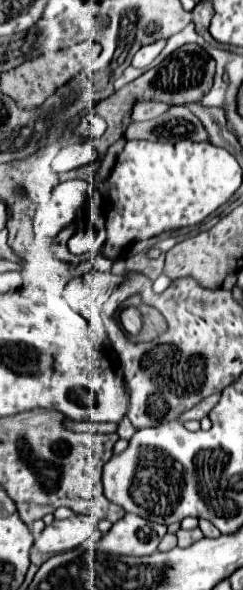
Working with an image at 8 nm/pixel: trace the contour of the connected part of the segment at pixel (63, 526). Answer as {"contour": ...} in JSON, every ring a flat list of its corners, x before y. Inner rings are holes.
{"contour":[[75,515,63,521,53,521,43,529,41,537,35,541,35,547,43,553,71,551,83,545,83,541,87,541,95,529,97,519,91,515]]}

